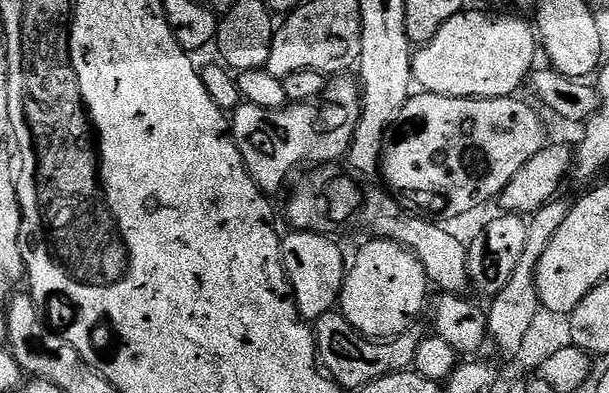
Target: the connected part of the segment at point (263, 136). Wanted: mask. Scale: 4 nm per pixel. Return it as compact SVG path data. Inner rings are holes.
M350 77L331 78L317 101L290 103L281 111L269 111L245 101L234 108L228 119L228 130L254 184L267 196L274 197L286 175L297 167L305 163L334 165L341 155L343 158L349 152L354 128L362 116L362 93L353 78L346 78Z

